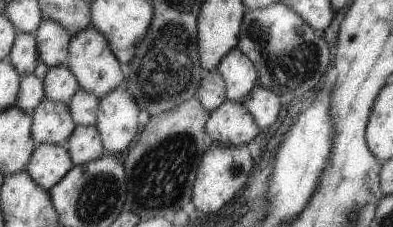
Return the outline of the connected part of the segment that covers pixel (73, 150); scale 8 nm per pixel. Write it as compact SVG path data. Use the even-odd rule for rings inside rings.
M76 125L65 140L64 146L73 165L87 163L105 154L95 126Z

